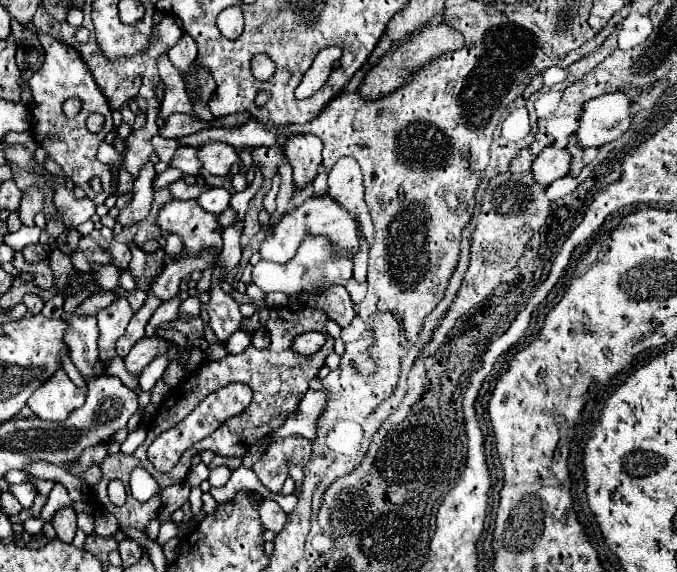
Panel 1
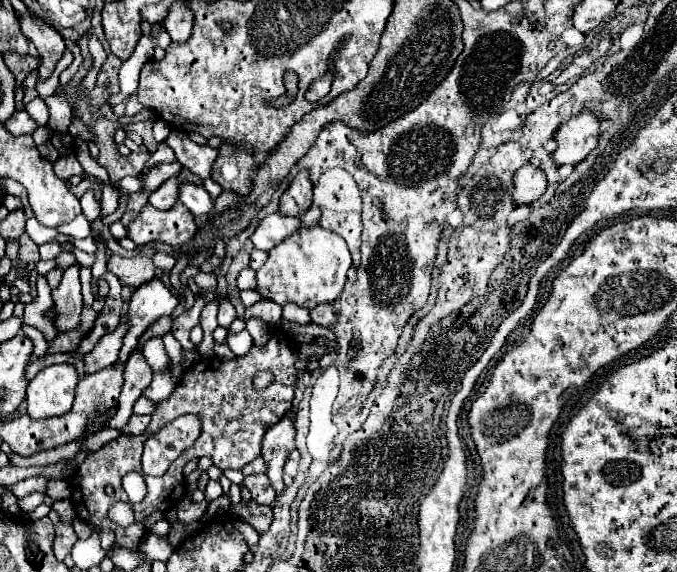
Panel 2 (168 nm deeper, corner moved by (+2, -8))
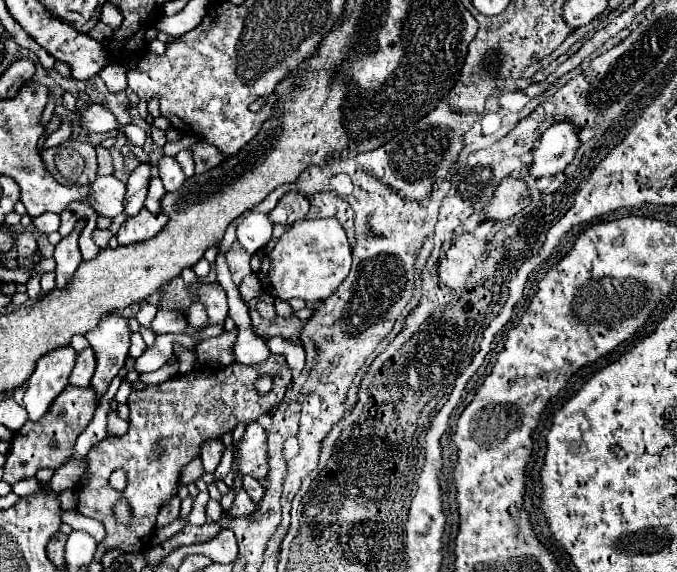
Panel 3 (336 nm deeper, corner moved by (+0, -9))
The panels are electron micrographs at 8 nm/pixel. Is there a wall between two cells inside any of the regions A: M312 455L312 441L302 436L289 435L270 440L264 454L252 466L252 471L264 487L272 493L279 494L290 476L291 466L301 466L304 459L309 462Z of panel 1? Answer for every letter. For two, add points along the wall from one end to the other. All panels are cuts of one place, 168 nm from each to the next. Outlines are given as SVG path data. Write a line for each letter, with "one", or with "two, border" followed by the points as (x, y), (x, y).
A: one

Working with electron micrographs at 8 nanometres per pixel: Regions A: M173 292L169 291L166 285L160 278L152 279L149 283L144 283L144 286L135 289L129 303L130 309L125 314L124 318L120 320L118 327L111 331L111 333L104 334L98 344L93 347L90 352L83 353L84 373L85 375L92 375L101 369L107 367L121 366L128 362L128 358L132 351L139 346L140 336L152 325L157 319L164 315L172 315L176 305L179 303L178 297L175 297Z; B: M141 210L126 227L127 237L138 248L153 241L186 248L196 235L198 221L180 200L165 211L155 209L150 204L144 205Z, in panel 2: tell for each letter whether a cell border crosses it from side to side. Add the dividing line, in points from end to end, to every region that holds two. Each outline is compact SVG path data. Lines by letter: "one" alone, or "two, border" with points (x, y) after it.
A: two, border (123, 318), (126, 329), (121, 338), (120, 348), (114, 364)
B: one

